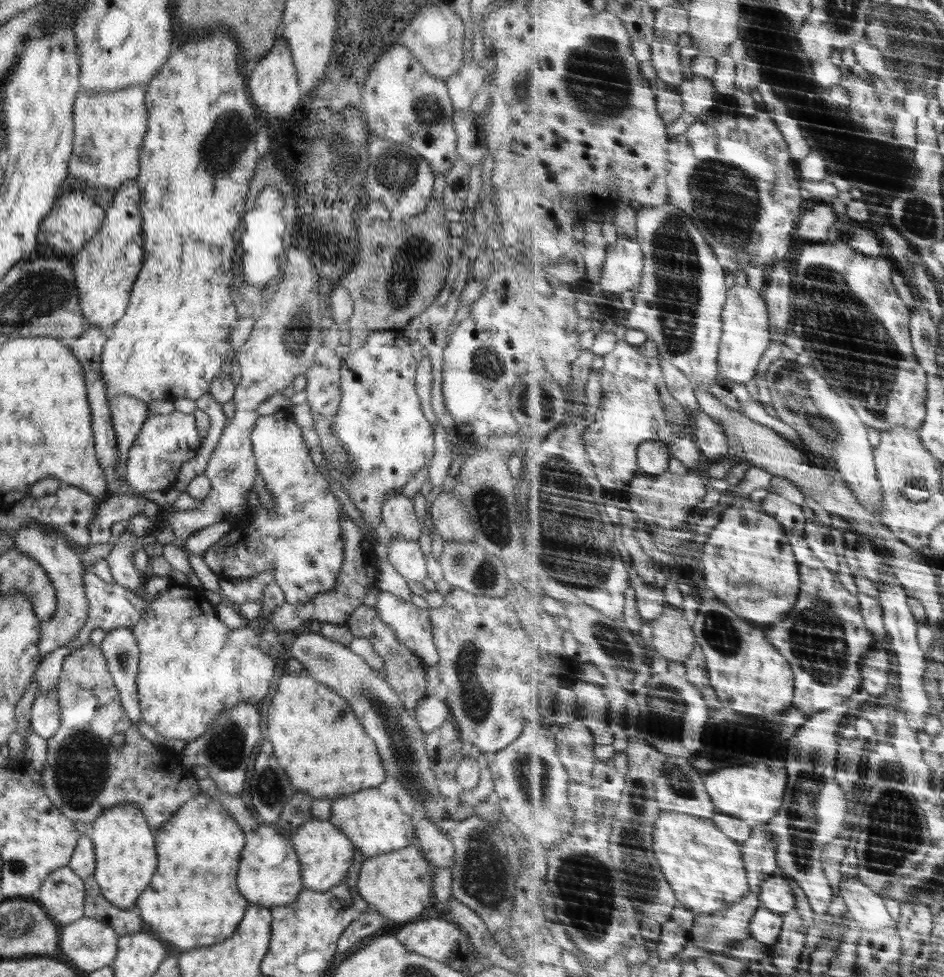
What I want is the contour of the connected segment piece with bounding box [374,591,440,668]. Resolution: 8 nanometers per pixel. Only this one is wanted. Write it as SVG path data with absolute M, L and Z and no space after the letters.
M388 591L379 593L374 608L380 619L394 629L400 643L416 653L428 668L436 667L440 657L432 636L430 611L418 608L411 600L402 601Z

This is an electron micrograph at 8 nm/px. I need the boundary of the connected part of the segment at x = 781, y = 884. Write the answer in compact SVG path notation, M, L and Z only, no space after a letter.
M774 874L762 883L760 898L764 907L783 915L796 910L798 903L795 886L782 874Z

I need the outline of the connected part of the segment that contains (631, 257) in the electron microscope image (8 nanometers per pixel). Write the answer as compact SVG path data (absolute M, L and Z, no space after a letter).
M620 234L618 242L609 246L608 261L600 286L618 293L638 290L644 281L646 258L637 238Z

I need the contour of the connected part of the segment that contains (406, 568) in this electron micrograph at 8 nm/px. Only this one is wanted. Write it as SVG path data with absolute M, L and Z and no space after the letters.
M392 536L388 545L388 560L407 581L424 582L427 577L426 560L418 540Z

